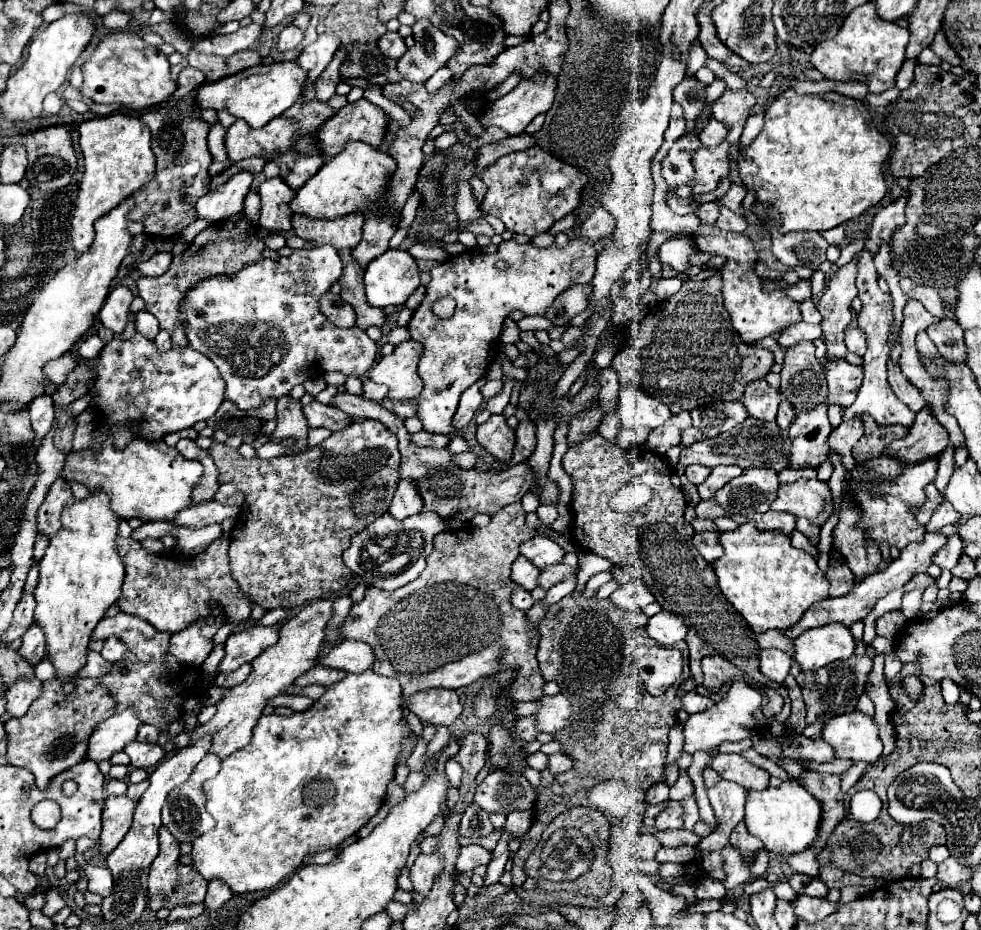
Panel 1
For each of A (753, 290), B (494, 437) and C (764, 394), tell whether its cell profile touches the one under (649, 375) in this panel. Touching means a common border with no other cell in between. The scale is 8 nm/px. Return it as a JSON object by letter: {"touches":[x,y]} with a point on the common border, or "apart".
{"A":{"touches":[728,312]},"B":"apart","C":{"touches":[748,384]}}

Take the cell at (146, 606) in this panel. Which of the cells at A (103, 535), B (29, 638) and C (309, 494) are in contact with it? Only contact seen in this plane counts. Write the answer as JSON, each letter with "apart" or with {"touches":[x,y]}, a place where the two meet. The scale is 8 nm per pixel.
{"A":{"touches":[123,566]},"B":"apart","C":{"touches":[233,576]}}

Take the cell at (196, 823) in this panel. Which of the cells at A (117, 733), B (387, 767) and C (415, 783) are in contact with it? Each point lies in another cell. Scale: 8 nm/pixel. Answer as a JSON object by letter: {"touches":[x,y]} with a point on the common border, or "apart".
{"A":"apart","B":{"touches":[204,804]},"C":"apart"}

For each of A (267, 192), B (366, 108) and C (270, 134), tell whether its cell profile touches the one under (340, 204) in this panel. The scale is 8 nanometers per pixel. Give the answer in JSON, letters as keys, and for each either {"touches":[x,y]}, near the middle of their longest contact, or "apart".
{"A":{"touches":[290,200]},"B":{"touches":[351,141]},"C":{"touches":[311,175]}}

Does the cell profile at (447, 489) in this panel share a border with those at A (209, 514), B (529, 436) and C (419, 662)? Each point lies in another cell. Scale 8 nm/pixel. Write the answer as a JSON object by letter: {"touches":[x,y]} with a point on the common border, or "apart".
{"A":"apart","B":{"touches":[517,464]},"C":{"touches":[505,506]}}

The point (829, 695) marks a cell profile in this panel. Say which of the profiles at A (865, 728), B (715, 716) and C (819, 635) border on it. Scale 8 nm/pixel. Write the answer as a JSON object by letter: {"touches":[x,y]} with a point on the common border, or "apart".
{"A":{"touches":[840,715]},"B":"apart","C":{"touches":[828,664]}}

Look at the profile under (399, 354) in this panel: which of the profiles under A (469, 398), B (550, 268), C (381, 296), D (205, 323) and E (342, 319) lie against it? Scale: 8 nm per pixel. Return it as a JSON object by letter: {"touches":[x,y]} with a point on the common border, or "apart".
{"A":"apart","B":{"touches":[417,365]},"C":"apart","D":{"touches":[372,366]},"E":"apart"}

